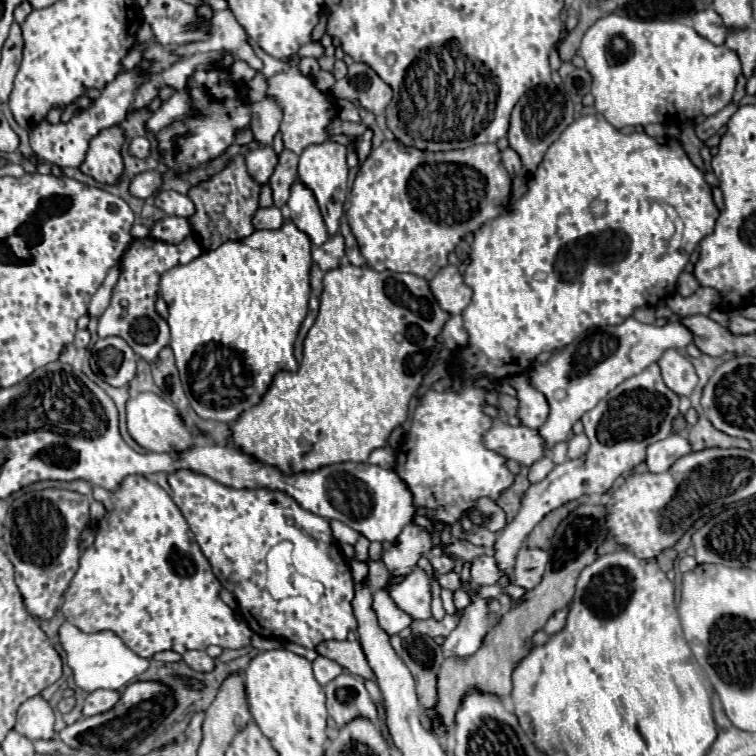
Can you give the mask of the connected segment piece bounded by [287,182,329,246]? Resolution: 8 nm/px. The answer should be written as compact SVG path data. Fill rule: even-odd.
M295 182L291 186L291 198L287 206L289 206L291 222L311 238L313 246L321 246L327 242L329 234L327 234L323 216L319 212L315 196L307 186L303 186L301 182Z

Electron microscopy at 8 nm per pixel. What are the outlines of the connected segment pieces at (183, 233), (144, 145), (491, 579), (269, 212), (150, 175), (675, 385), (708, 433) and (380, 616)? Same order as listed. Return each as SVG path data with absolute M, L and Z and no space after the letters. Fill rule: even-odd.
M165 216L163 220L155 222L155 226L151 228L151 238L177 244L183 238L187 238L191 232L193 230L191 230L191 224L189 224L187 218L181 218L181 216Z
M133 138L129 142L129 154L135 158L145 158L149 154L149 140L147 138Z
M479 556L471 562L471 584L475 584L475 586L499 584L499 578L503 578L503 576L505 574L493 556Z
M271 206L271 208L259 208L253 216L253 224L257 230L279 230L279 226L283 226L285 218L281 214L279 208Z
M141 172L131 180L129 192L135 198L149 198L157 192L161 186L161 174L159 172Z
M665 350L659 358L659 368L665 384L679 396L689 396L697 386L697 374L693 364L677 350Z
M705 416L699 418L699 422L689 430L689 442L693 450L705 450L705 448L745 448L751 450L751 444L743 438L731 438L723 434L721 430L715 430L711 422L707 422Z
M379 590L373 594L373 610L377 614L377 622L379 628L387 634L387 636L395 636L399 634L403 628L407 628L413 620L411 616L407 616L405 612L401 612L395 602L391 600L391 596L385 590Z

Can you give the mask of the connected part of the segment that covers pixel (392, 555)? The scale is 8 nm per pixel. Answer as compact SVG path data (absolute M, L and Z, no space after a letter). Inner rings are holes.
M407 524L381 558L391 576L407 576L417 568L417 560L431 550L431 534L421 526Z

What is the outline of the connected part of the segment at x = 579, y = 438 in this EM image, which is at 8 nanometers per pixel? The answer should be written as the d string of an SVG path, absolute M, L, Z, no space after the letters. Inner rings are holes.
M577 434L569 440L569 458L581 458L589 448L589 438L585 434Z

